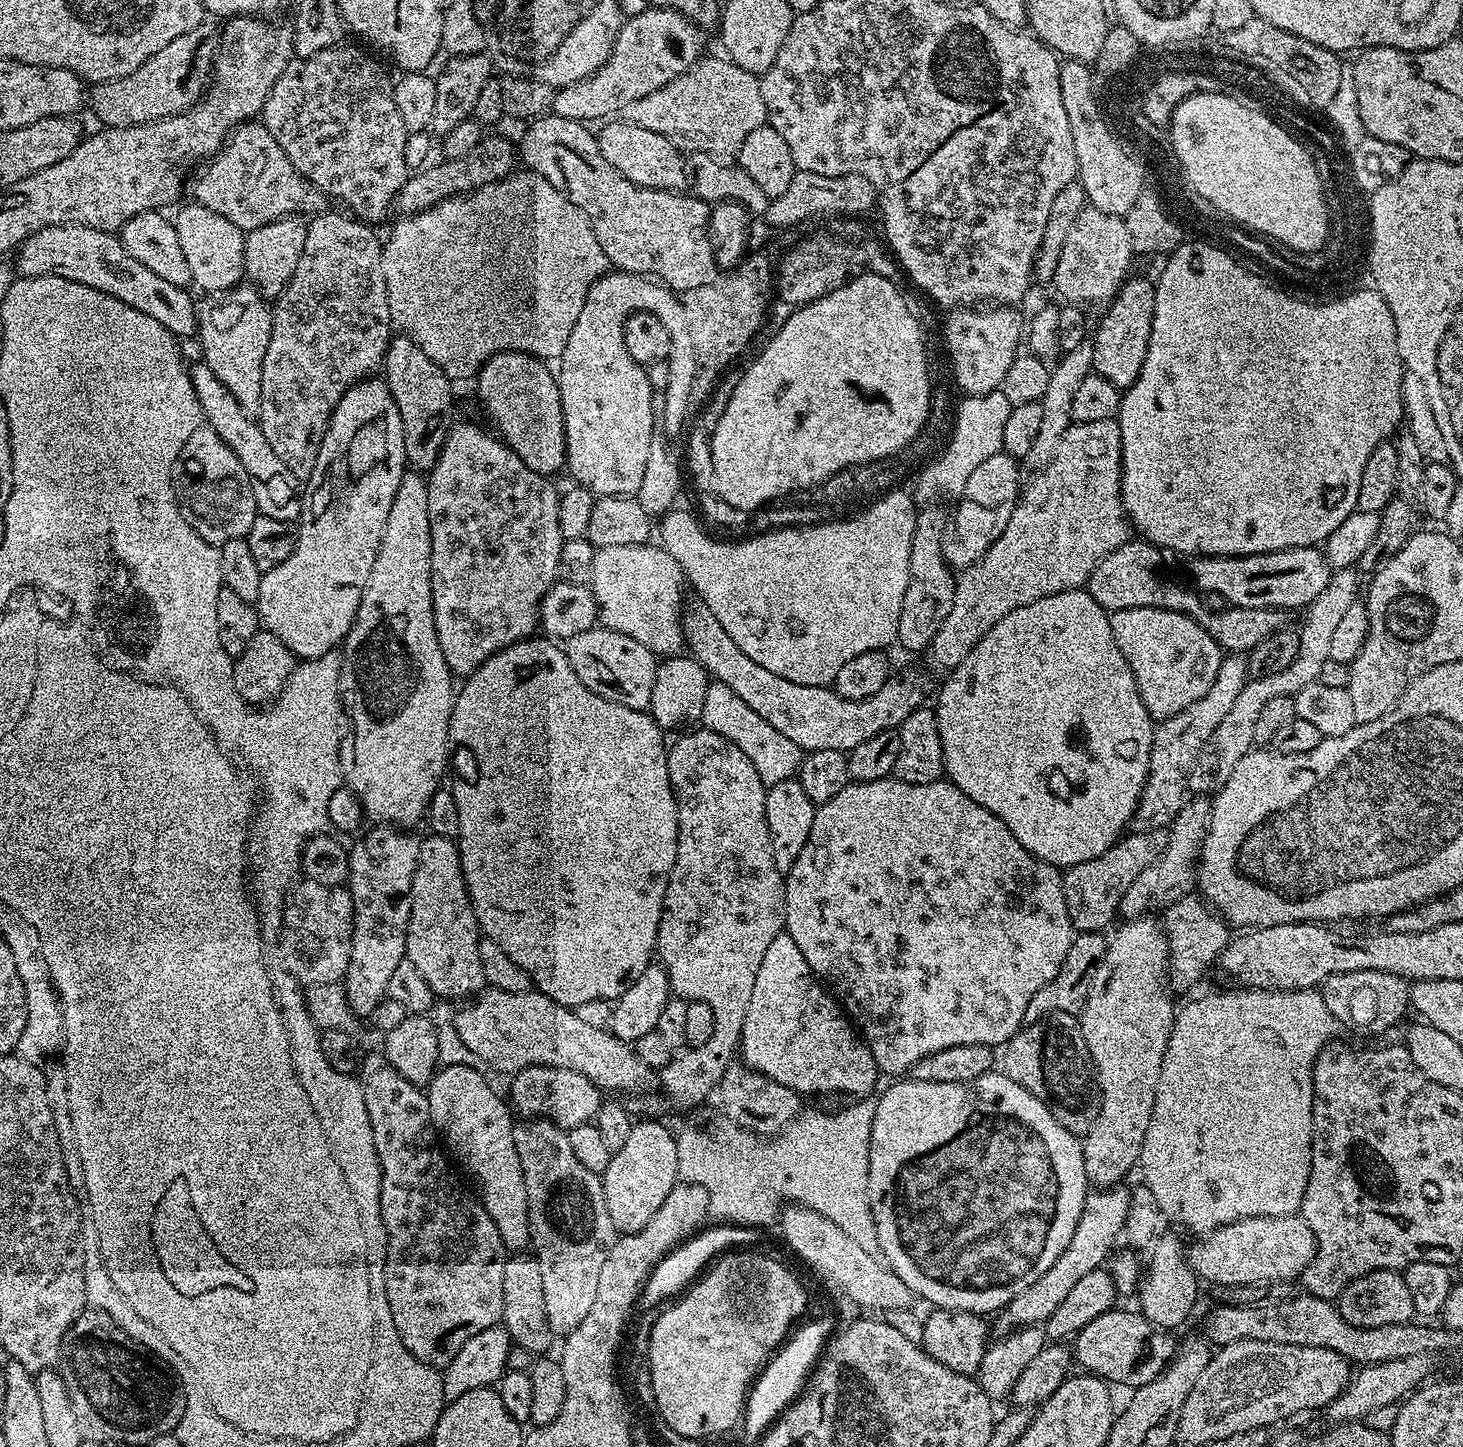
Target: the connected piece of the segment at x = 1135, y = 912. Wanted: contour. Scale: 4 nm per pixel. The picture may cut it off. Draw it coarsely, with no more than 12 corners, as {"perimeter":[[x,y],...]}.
{"perimeter":[[1192,798],[1166,850],[1130,882],[1121,917],[1193,895],[1212,806]]}

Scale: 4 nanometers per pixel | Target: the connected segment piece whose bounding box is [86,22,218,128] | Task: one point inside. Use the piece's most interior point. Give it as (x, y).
(170, 82)

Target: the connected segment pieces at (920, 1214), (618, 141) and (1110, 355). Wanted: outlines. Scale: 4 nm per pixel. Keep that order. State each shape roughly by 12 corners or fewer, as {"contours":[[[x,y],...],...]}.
{"contours":[[[1000,1070],[876,1100],[879,1255],[933,1309],[1054,1266],[1084,1145]],[[619,118],[598,132],[606,162],[638,186],[689,187],[673,141]],[[1131,275],[1091,337],[1095,375],[1127,390],[1154,326],[1156,285]]]}

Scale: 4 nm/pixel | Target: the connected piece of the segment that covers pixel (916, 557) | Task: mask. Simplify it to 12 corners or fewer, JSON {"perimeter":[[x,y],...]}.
{"perimeter":[[916,513],[896,640],[923,653],[954,606],[946,514]]}

